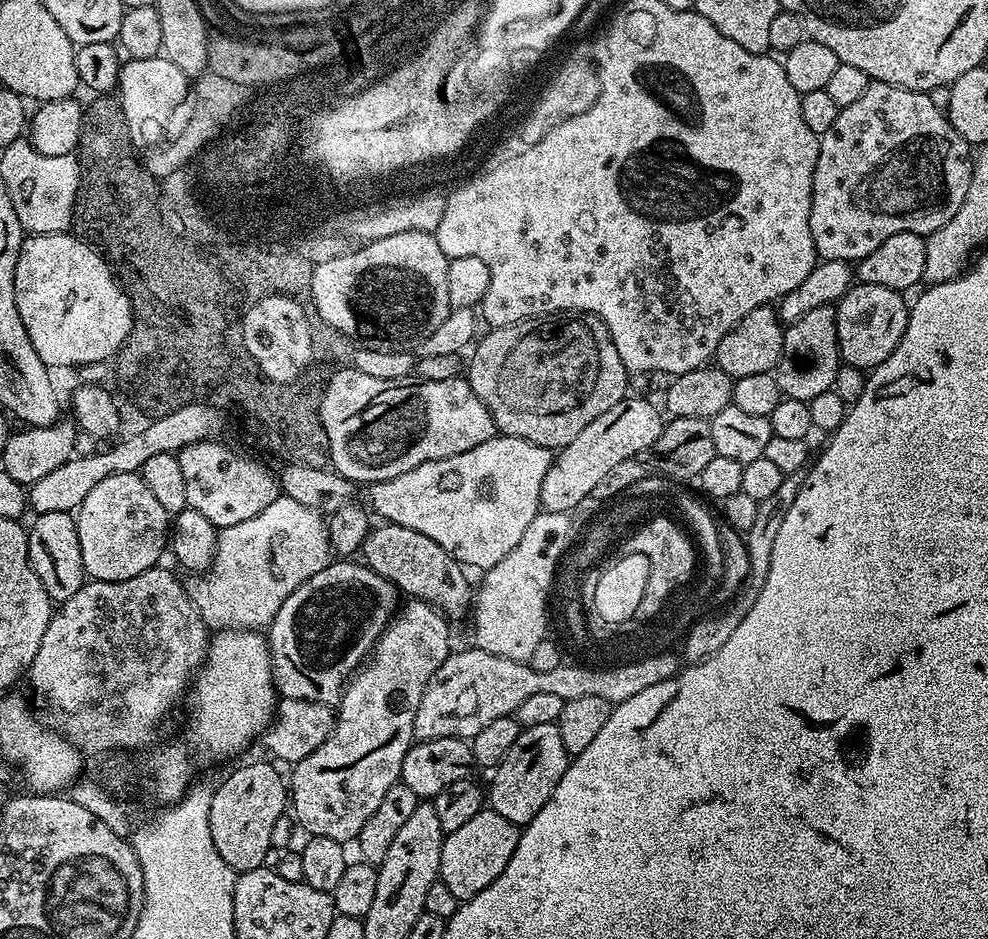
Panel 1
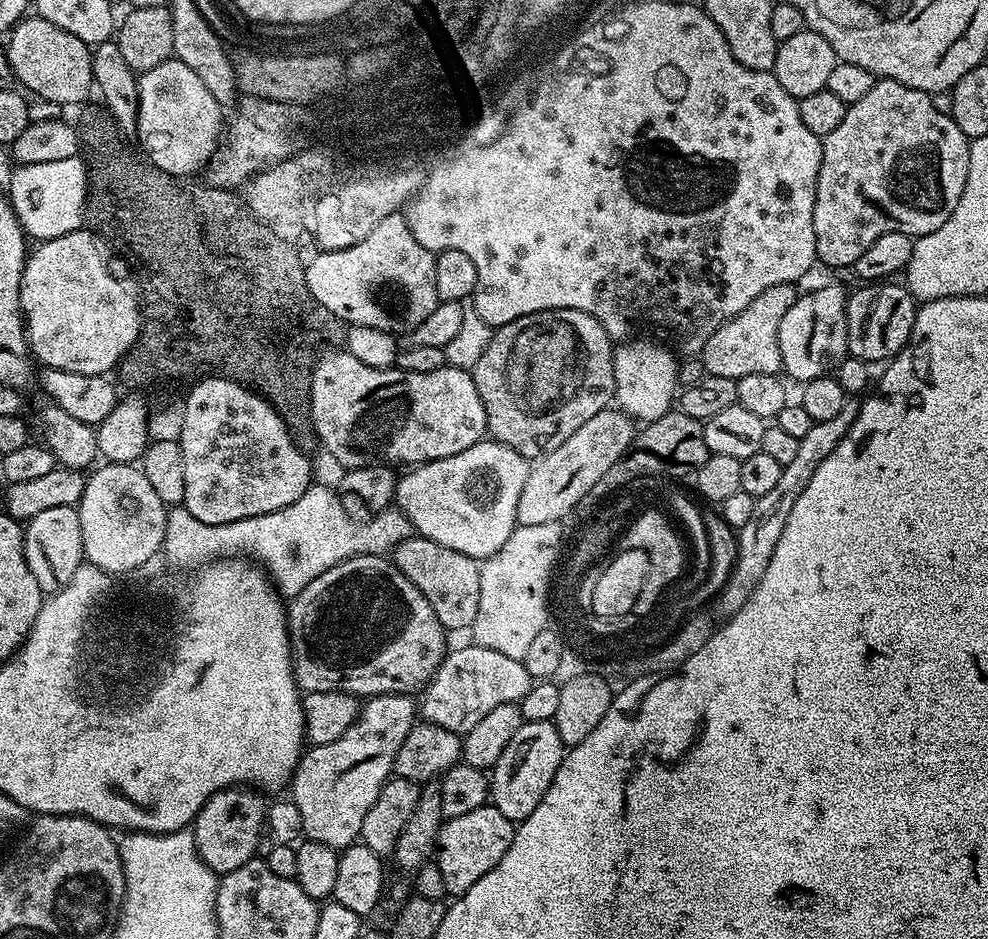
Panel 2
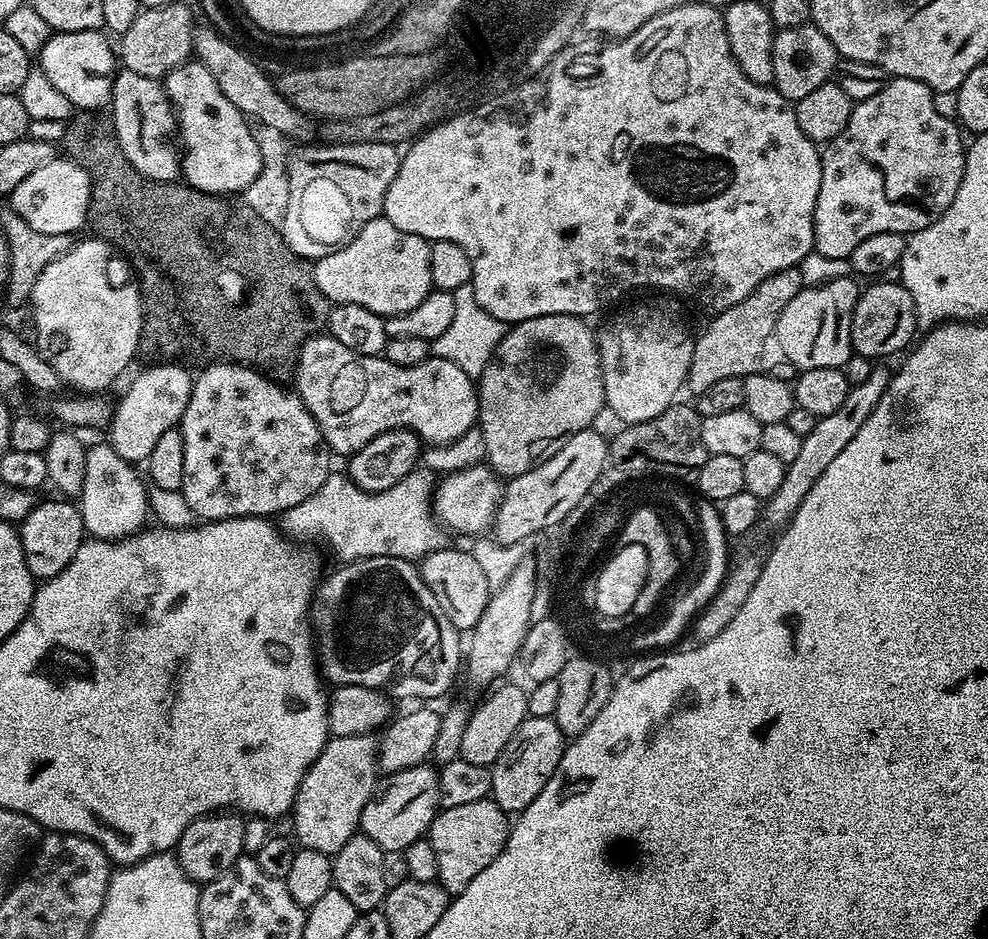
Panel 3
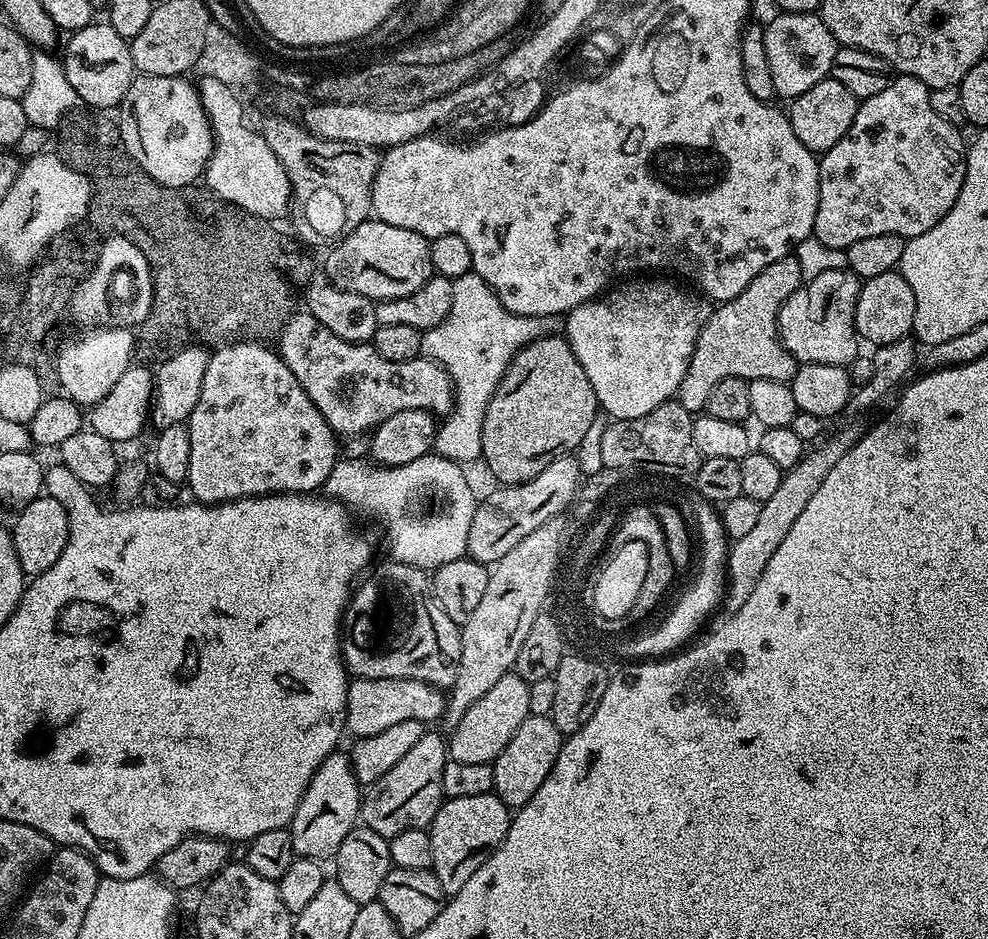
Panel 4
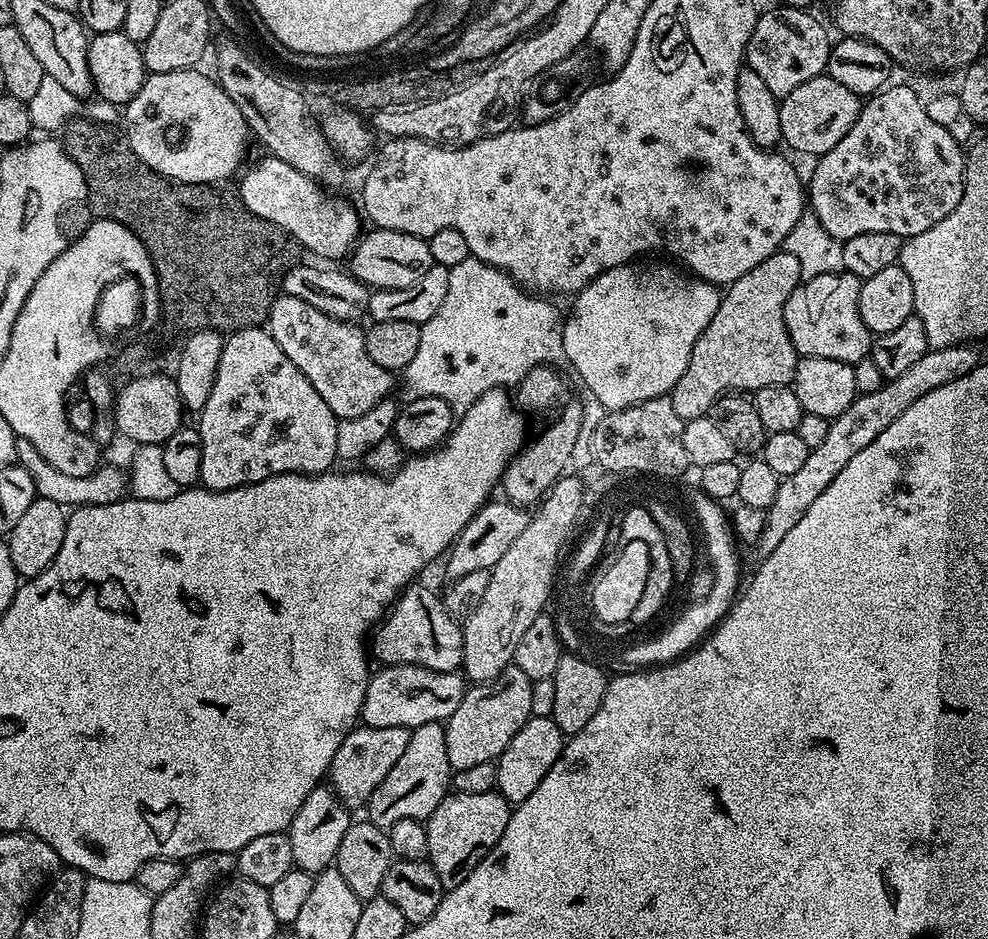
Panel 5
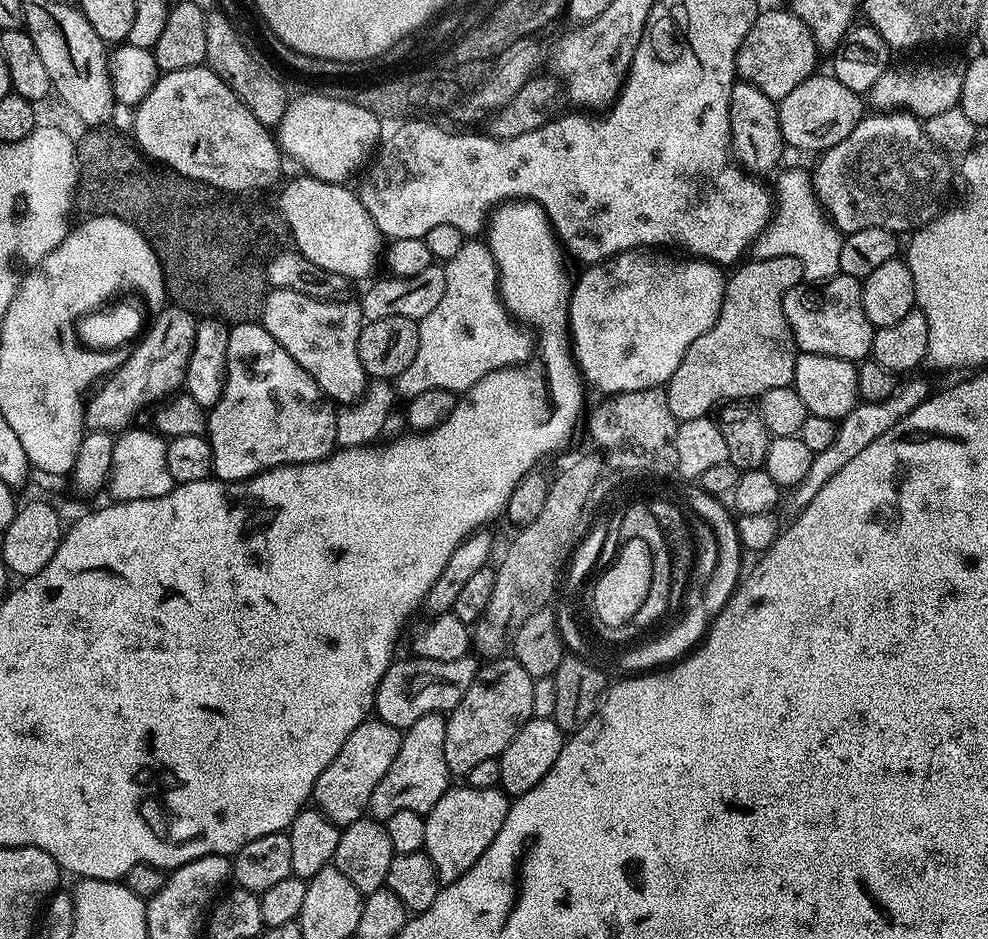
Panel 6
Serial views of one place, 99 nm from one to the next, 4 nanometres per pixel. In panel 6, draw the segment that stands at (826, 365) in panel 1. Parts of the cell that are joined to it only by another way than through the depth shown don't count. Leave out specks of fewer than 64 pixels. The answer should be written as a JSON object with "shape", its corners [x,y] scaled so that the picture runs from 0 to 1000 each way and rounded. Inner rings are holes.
{"shape":[[[847,292],[829,305],[811,305],[794,314],[796,343],[810,375],[874,386],[883,374],[884,347],[872,326],[871,299]]]}

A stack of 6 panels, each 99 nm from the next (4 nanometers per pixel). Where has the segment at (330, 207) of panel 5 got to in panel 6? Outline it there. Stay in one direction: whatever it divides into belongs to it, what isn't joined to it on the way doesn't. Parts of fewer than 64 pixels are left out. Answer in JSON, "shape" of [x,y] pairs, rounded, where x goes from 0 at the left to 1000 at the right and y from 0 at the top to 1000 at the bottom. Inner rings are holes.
{"shape":[[[304,185],[301,192],[289,196],[282,201],[281,225],[291,240],[295,255],[300,255],[299,267],[306,269],[319,285],[347,294],[349,299],[371,299],[381,280],[386,280],[391,256],[379,232],[374,232],[374,224],[366,219],[363,208],[357,201],[355,204],[351,195],[336,196],[311,185]]]}

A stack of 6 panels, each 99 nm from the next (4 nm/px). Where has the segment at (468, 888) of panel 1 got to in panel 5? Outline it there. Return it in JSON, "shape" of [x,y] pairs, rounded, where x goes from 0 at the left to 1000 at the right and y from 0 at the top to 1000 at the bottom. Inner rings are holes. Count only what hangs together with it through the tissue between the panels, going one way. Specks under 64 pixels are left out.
{"shape":[[[499,841],[492,846],[468,846],[459,842],[449,849],[432,871],[435,905],[432,917],[443,931],[443,939],[449,947],[459,946],[468,940],[488,918],[490,911],[508,892],[512,875],[516,868],[516,857],[505,843]]]}

